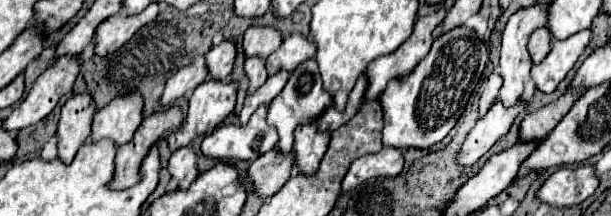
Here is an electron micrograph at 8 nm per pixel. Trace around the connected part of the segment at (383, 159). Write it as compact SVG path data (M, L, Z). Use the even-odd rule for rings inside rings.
M384 146L378 154L364 154L350 164L350 170L342 182L342 190L352 190L368 178L378 176L398 176L404 168L402 150L392 150Z

